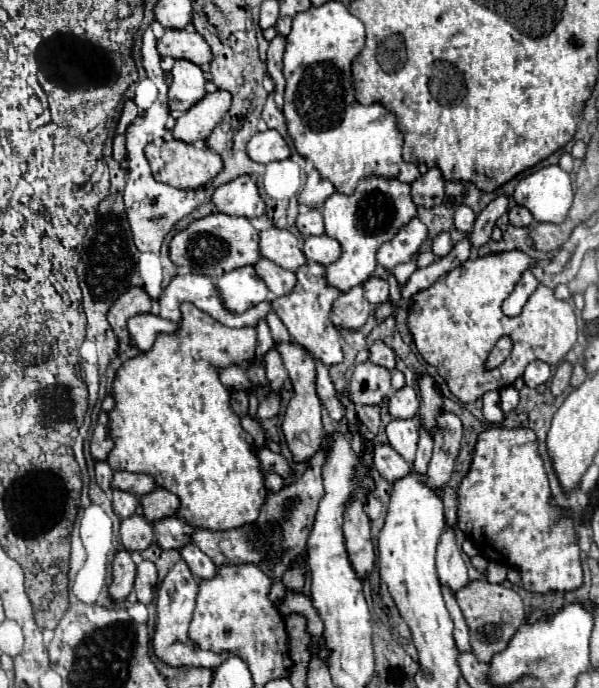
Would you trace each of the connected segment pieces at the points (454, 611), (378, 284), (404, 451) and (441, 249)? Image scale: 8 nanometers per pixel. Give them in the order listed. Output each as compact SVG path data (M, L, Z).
M443 586L443 598L445 598L445 604L447 604L447 610L453 618L453 624L455 624L455 630L453 630L453 638L455 638L455 644L461 652L469 652L471 650L471 644L469 644L469 628L465 624L465 618L461 614L461 608L457 606L455 602L455 594L451 592L449 586Z
M369 278L369 280L363 284L363 288L365 288L365 298L367 298L373 306L383 304L383 302L387 300L387 296L389 296L389 284L387 284L385 280L381 280L381 278Z
M393 420L387 424L387 438L389 446L397 450L409 464L415 458L417 442L419 442L419 426L417 420Z
M441 232L441 234L433 240L433 254L439 256L439 258L443 258L443 256L447 256L449 252L451 252L451 238L449 238L447 232Z

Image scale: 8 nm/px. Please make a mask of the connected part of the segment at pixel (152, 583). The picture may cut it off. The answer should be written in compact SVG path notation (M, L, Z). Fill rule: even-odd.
M143 560L137 566L137 578L135 578L135 592L137 600L143 604L149 604L153 600L153 592L157 586L157 568L153 562Z

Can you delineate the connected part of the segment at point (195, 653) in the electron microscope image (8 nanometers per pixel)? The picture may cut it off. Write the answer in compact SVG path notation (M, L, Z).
M179 560L169 574L165 576L165 580L159 586L157 592L157 628L155 628L155 636L153 636L153 648L155 654L171 664L171 666L203 666L203 668L217 668L221 662L225 662L225 658L229 658L231 654L225 652L211 652L211 650L201 650L191 638L189 638L189 622L193 616L193 608L195 608L195 600L197 600L197 592L199 592L199 578L189 570L189 566L185 564L185 560Z

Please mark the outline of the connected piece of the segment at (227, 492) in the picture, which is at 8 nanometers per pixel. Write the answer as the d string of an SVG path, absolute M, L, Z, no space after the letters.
M181 304L181 312L183 320L179 322L177 334L159 336L149 352L125 362L117 372L113 388L117 404L109 412L115 448L111 450L107 464L113 470L145 472L153 476L157 486L179 496L179 518L209 530L231 530L257 520L267 490L261 464L247 440L247 432L241 428L239 416L231 410L229 390L221 384L217 370L251 360L255 356L257 330L221 326L193 304Z

